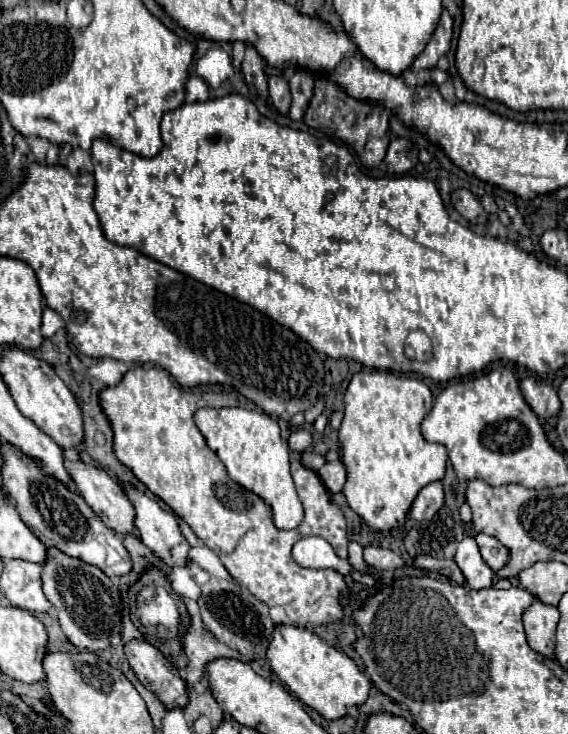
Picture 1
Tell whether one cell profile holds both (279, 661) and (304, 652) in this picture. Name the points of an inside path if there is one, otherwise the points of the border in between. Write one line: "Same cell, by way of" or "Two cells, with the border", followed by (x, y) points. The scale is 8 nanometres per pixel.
Same cell, by way of (303, 644)

